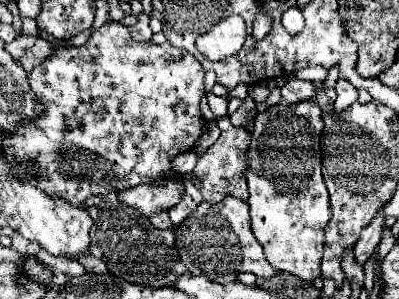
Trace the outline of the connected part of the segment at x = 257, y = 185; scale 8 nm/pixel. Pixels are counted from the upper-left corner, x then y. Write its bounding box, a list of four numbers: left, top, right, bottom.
[249,102,331,282]

